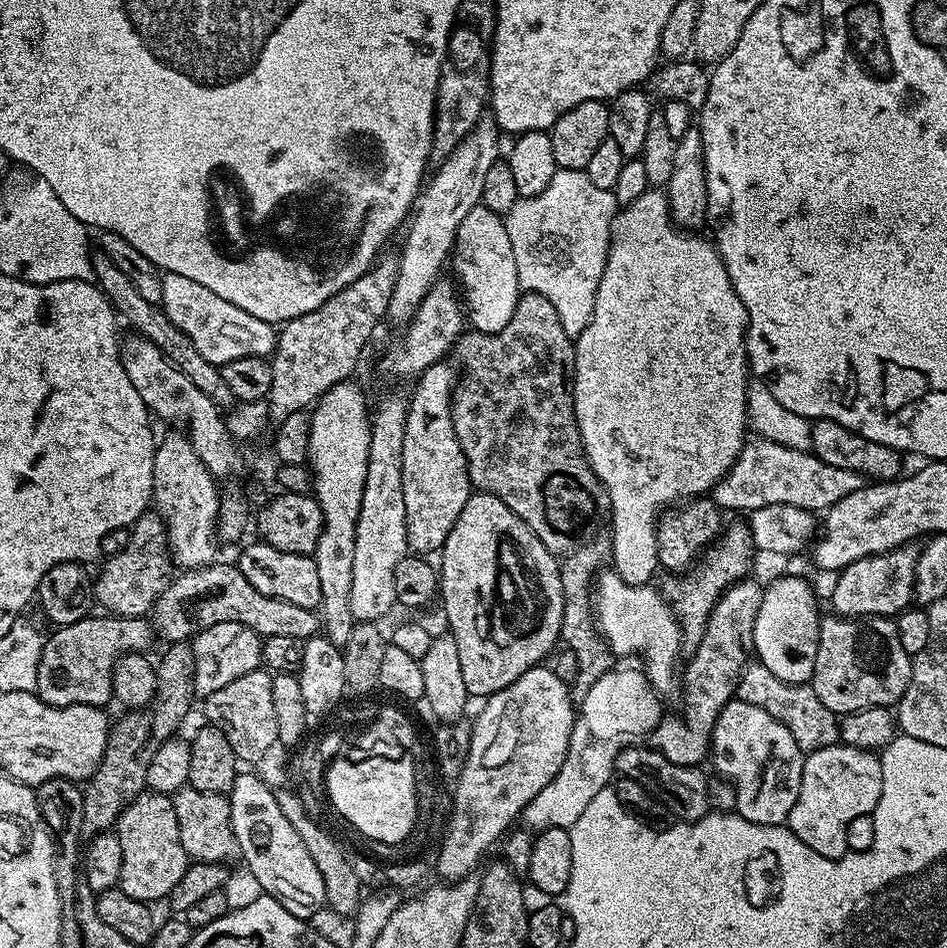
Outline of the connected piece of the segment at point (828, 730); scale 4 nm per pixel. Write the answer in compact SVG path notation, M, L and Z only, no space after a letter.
M758 662L749 663L745 667L740 681L736 684L735 699L750 702L750 706L758 706L766 710L766 714L782 722L782 726L790 730L794 742L798 742L801 752L805 754L839 741L840 722L837 713L822 706L822 701L818 699L818 694L814 694L811 686L782 682L782 678L774 678L774 674L770 674L770 670L766 670L766 666Z

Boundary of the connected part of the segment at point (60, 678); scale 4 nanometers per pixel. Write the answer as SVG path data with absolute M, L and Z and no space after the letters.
M89 614L84 619L66 624L55 629L52 637L44 640L41 650L41 660L38 662L37 686L35 693L50 706L65 708L75 704L107 705L112 695L112 668L121 654L130 652L147 653L148 647L154 641L154 631L151 623L144 618L121 618L111 614Z

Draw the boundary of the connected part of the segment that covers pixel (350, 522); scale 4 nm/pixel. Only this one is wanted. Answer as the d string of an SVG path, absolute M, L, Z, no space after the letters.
M353 382L335 384L323 392L310 412L308 421L308 447L306 464L310 469L310 492L314 502L322 510L324 529L314 549L314 559L318 566L318 579L322 582L322 598L318 612L323 619L323 635L341 650L350 642L350 634L357 624L351 613L350 588L353 581L353 559L355 546L355 528L362 509L363 490L366 487L367 459L370 455L371 419L370 404L364 392Z

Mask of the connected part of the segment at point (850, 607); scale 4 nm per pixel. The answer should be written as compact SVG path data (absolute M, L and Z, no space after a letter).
M915 543L905 544L892 552L867 556L839 569L837 585L830 592L831 611L845 618L887 616L895 618L913 603L915 564L921 549Z

